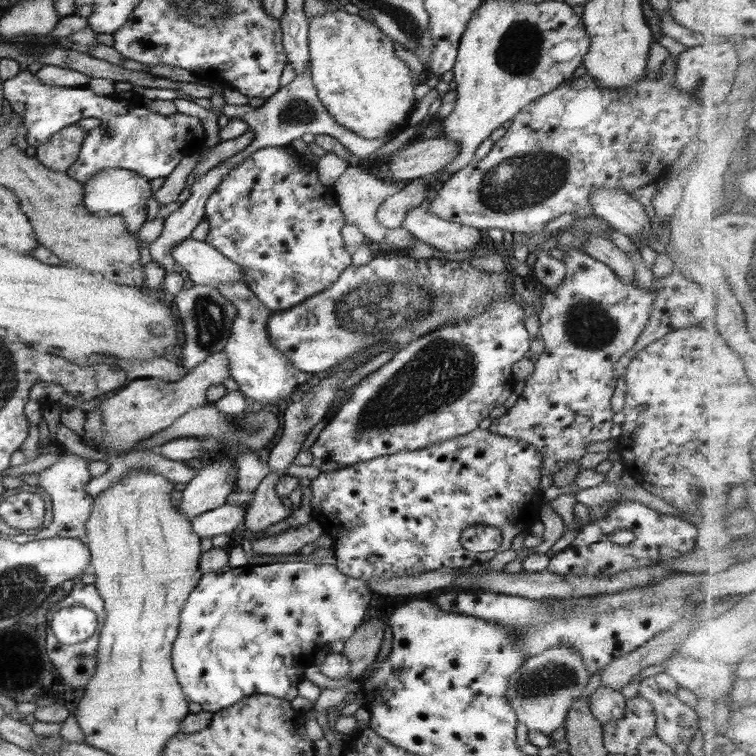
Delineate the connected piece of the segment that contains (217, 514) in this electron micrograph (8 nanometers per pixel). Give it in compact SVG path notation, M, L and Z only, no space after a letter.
M224 504L211 512L200 514L191 520L192 531L200 538L212 539L222 534L230 535L245 520L245 509Z

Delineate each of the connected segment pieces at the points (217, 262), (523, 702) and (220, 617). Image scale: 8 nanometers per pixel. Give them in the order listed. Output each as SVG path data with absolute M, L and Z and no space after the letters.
M188 237L174 245L173 260L188 274L194 284L218 288L226 281L244 281L241 269L224 256L219 250L210 246L207 241Z
M554 646L527 658L522 667L508 677L506 698L516 712L517 722L524 724L528 730L538 730L550 736L564 724L570 704L582 696L589 678L593 677L574 648Z
M308 560L300 562L276 562L264 564L246 564L241 567L232 567L222 573L206 573L200 577L196 588L189 594L184 607L180 613L179 633L172 645L171 660L176 678L184 691L189 702L200 704L203 710L216 713L218 710L224 710L227 706L232 706L240 702L245 696L252 695L270 695L282 700L291 701L298 696L298 685L304 681L304 670L308 666L315 664L317 652L337 640L345 641L356 632L356 629L364 622L373 610L370 608L370 599L372 599L372 590L370 586L360 579L346 576L340 572L336 566L331 564L313 564Z

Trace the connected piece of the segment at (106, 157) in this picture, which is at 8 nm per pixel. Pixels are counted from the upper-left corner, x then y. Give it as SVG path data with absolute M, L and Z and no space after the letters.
M34 68L18 72L16 78L3 81L3 96L14 112L23 119L28 131L28 146L46 142L56 132L85 118L100 120L100 126L88 130L78 158L67 174L82 184L102 169L126 169L148 179L165 179L184 156L198 154L205 148L205 129L196 116L175 112L171 116L152 112L140 101L118 101L110 96L98 96L90 85L62 87L43 84L34 76Z

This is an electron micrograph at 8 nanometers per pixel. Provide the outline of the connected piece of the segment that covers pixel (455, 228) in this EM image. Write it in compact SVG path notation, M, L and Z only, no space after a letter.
M425 202L408 212L400 227L408 229L418 240L444 252L466 252L482 244L484 234L481 230L440 218L428 212L426 205Z

